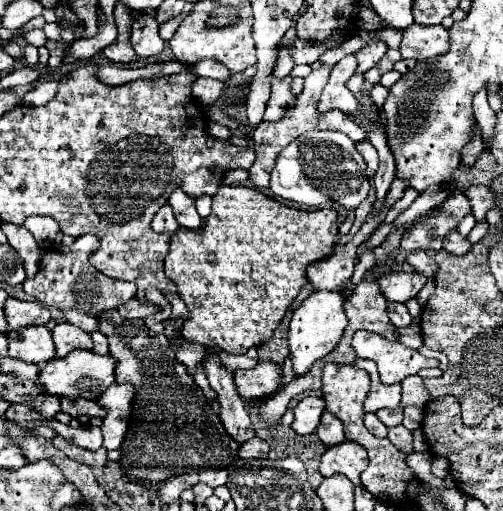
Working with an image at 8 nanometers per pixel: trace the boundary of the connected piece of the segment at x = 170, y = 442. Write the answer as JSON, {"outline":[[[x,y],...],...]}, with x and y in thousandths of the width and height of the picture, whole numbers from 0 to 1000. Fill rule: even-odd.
{"outline":[[[215,609],[207,616],[195,620],[199,628],[199,648],[215,659],[219,667],[219,695],[231,703],[231,750],[258,750],[266,757],[266,785],[262,785],[262,812],[258,812],[258,836],[250,843],[250,859],[239,871],[239,914],[250,926],[250,933],[270,945],[270,949],[286,949],[286,953],[314,953],[318,945],[350,933],[350,930],[370,930],[370,926],[398,926],[398,922],[414,922],[414,918],[449,918],[453,910],[461,910],[473,890],[469,890],[469,863],[449,847],[449,840],[441,836],[441,824],[433,816],[433,808],[417,796],[417,785],[406,777],[402,761],[386,750],[382,734],[374,730],[374,722],[350,703],[350,683],[342,679],[342,671],[330,663],[326,652],[302,652],[282,624],[247,624],[235,616],[235,609]]]}

